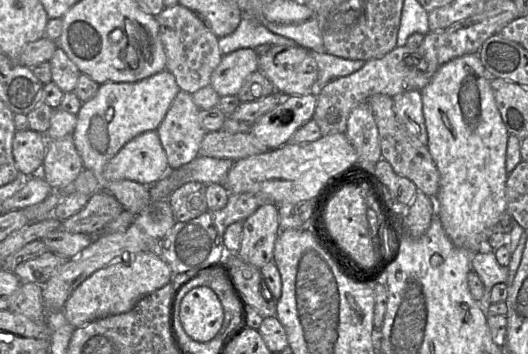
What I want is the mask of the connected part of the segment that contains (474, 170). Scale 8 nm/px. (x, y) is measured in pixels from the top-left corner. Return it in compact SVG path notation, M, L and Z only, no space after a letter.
M477 53L466 54L442 64L421 90L427 148L440 175L439 191L436 197L431 197L435 198L436 217L452 243L472 254L492 250L488 243L492 228L507 211L506 149L509 133L496 106L491 78Z

